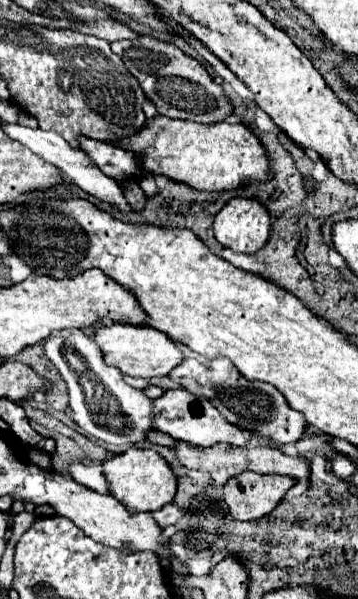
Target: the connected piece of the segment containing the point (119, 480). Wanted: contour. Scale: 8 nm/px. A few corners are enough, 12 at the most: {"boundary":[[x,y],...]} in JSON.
{"boundary":[[150,449],[102,461],[130,515],[174,501],[176,477]]}

